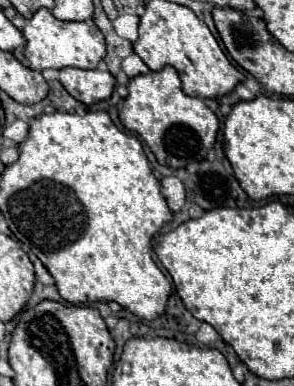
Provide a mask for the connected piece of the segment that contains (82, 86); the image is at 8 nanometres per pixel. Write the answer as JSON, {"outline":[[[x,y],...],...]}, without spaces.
{"outline":[[[66,67],[60,71],[60,83],[74,99],[82,101],[84,105],[92,105],[112,95],[116,79],[110,71],[102,69],[86,71],[86,69]]]}

